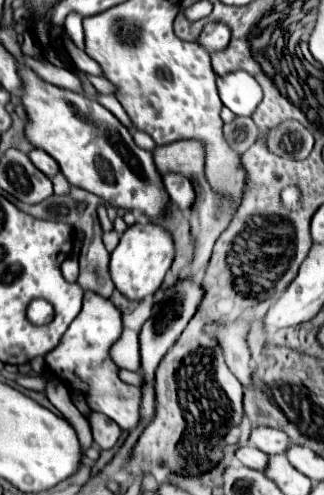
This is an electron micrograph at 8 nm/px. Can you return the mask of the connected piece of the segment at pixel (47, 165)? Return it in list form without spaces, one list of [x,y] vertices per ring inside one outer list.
[[[30,150],[30,160],[34,162],[34,166],[38,168],[38,170],[42,170],[48,178],[54,178],[58,172],[60,172],[60,168],[58,168],[58,162],[52,158],[52,156],[48,156],[44,150]]]

